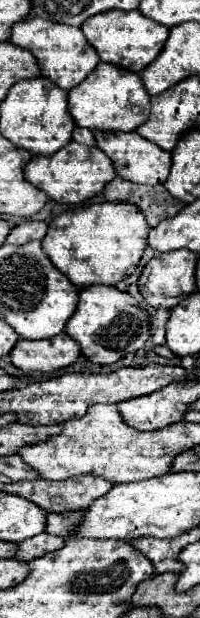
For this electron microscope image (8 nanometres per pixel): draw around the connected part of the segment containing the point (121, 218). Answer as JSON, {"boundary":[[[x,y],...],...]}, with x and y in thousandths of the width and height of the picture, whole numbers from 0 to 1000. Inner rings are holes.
{"boundary":[[[505,327],[295,346],[225,382],[215,408],[265,430],[305,437],[375,463],[425,466],[465,460],[575,463],[655,434],[675,434],[735,398],[745,362],[695,337],[645,327]]]}

